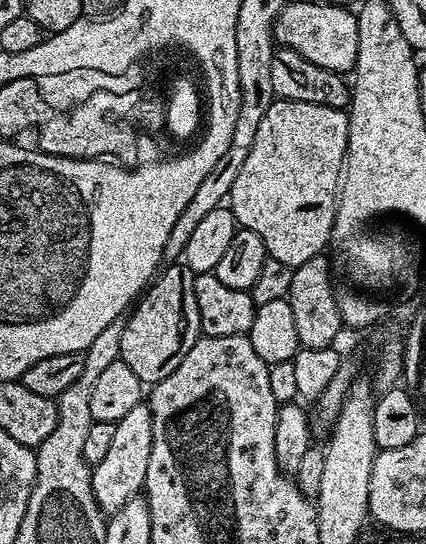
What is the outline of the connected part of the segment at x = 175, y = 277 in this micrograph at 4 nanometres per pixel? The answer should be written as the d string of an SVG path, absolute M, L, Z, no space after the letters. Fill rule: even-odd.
M165 265L127 315L122 332L120 361L130 368L130 372L134 372L134 376L138 376L141 384L166 380L166 376L170 376L170 372L182 364L182 356L186 356L186 352L190 352L190 348L194 348L196 341L202 337L198 300L194 300L195 279L196 275L189 266Z

